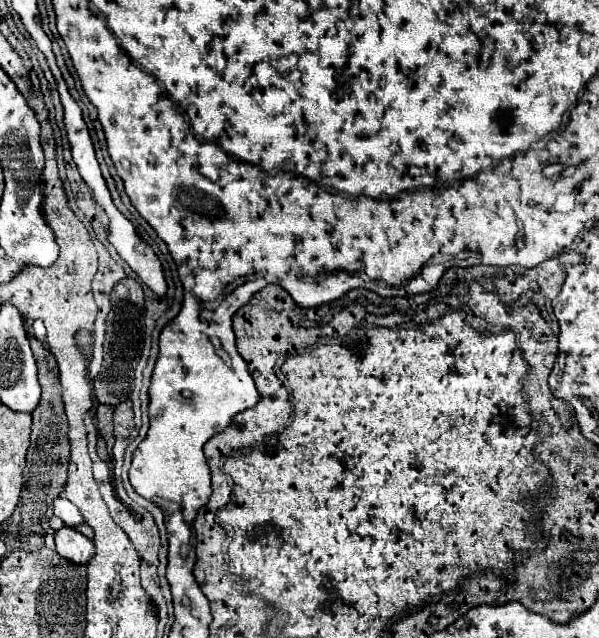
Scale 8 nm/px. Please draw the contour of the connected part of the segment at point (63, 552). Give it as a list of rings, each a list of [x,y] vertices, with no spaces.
[[[64,526],[64,528],[60,528],[56,532],[56,552],[62,558],[70,560],[70,562],[88,564],[90,558],[94,558],[96,548],[94,548],[94,542],[92,540],[88,540],[80,532]]]

